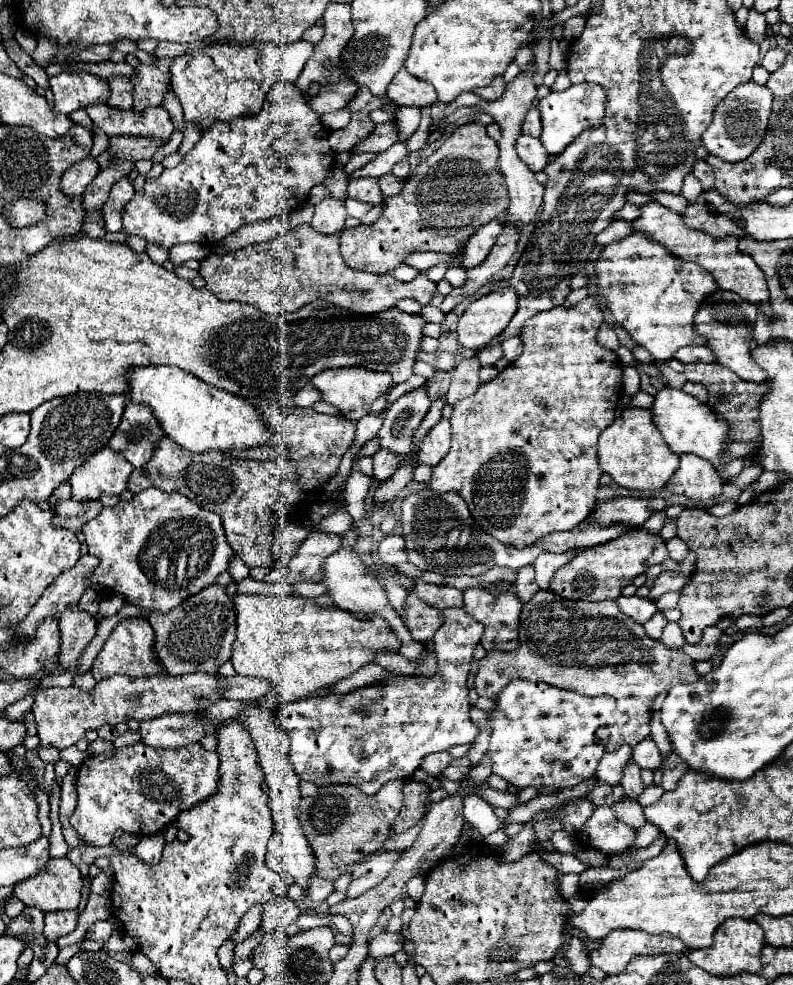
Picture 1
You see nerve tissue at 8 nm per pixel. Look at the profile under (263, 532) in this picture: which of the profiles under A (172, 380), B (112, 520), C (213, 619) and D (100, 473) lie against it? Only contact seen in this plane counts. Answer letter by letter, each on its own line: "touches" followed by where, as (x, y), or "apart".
A: touches (190, 450)
B: touches (199, 506)
C: apart
D: touches (129, 479)

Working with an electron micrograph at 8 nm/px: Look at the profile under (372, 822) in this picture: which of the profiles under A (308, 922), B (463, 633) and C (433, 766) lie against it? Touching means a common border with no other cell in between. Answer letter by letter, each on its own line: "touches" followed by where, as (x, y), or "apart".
A: apart
B: touches (362, 790)
C: apart

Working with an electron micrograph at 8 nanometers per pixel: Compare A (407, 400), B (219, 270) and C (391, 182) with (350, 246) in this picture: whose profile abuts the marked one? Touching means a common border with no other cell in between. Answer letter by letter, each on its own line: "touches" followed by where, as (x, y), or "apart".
A: apart
B: touches (356, 268)
C: touches (395, 195)

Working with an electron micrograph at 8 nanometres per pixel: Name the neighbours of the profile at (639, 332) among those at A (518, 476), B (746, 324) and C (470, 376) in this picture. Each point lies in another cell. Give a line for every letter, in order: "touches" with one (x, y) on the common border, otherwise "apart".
A: touches (599, 299)
B: touches (695, 315)
C: apart

